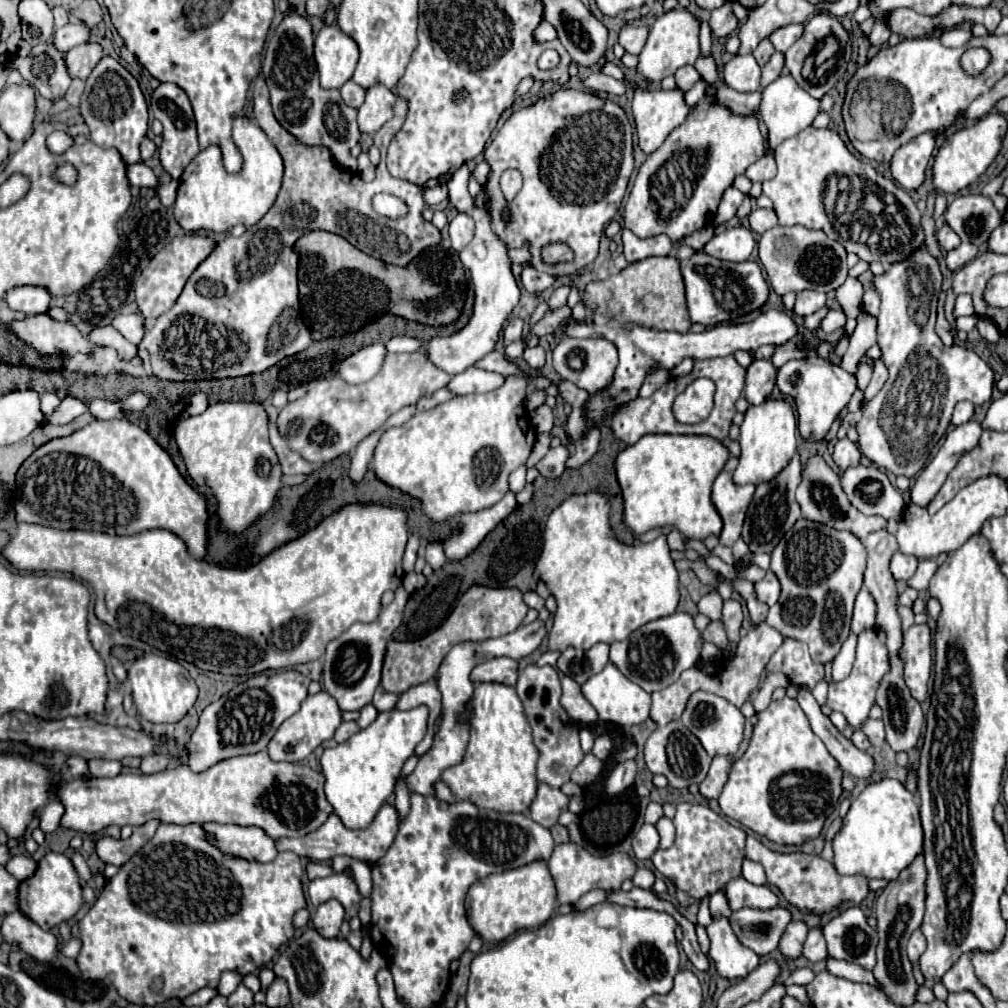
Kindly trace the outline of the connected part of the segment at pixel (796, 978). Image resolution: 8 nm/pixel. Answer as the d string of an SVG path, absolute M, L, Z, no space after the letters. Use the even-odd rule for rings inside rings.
M797 969L789 975L785 985L807 985L807 983L811 983L813 977L815 977L815 973L811 969Z

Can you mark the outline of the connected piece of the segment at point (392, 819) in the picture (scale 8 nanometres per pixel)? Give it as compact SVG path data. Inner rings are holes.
M385 803L367 829L347 829L347 827L343 827L341 819L331 813L329 819L317 831L307 833L307 835L297 837L297 839L277 839L275 847L277 847L277 851L293 851L299 857L307 857L315 863L329 861L337 855L345 855L345 857L351 857L351 859L357 859L357 861L373 863L375 859L381 859L387 853L387 849L391 847L391 843L397 835L397 829L399 829L399 815L397 815L393 805Z

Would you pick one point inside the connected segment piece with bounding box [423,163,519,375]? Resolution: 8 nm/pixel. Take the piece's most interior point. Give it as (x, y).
(496, 293)

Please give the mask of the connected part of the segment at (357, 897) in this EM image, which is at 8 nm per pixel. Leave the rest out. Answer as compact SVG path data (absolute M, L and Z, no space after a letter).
M348 869L329 877L313 879L309 885L309 897L315 907L329 899L337 899L345 907L345 919L357 915L361 903L361 893L357 889L351 870Z

